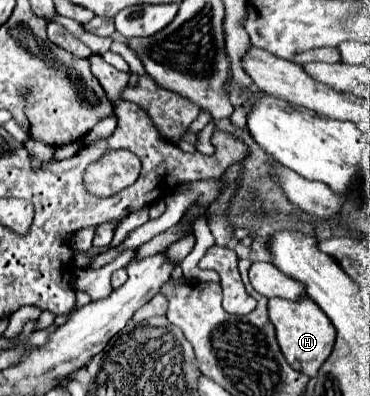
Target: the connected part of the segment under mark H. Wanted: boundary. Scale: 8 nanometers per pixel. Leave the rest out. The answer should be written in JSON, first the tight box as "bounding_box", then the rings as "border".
{"bounding_box":[267,297,335,377],"border":[[[271,297],[267,311],[271,323],[275,325],[279,347],[289,365],[307,377],[315,377],[325,359],[331,355],[335,343],[335,327],[329,317],[309,297],[301,297],[299,301],[283,301],[281,297]]]}

